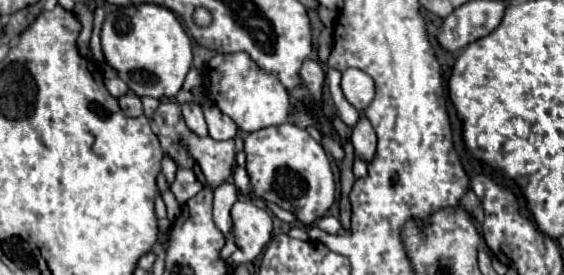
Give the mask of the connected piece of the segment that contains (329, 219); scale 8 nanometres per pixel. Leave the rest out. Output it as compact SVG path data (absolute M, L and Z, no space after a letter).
M323 216L323 218L319 218L317 220L317 226L321 228L321 230L325 230L325 232L329 232L329 234L337 234L339 230L341 230L341 224L339 224L339 220L335 218L335 216Z

